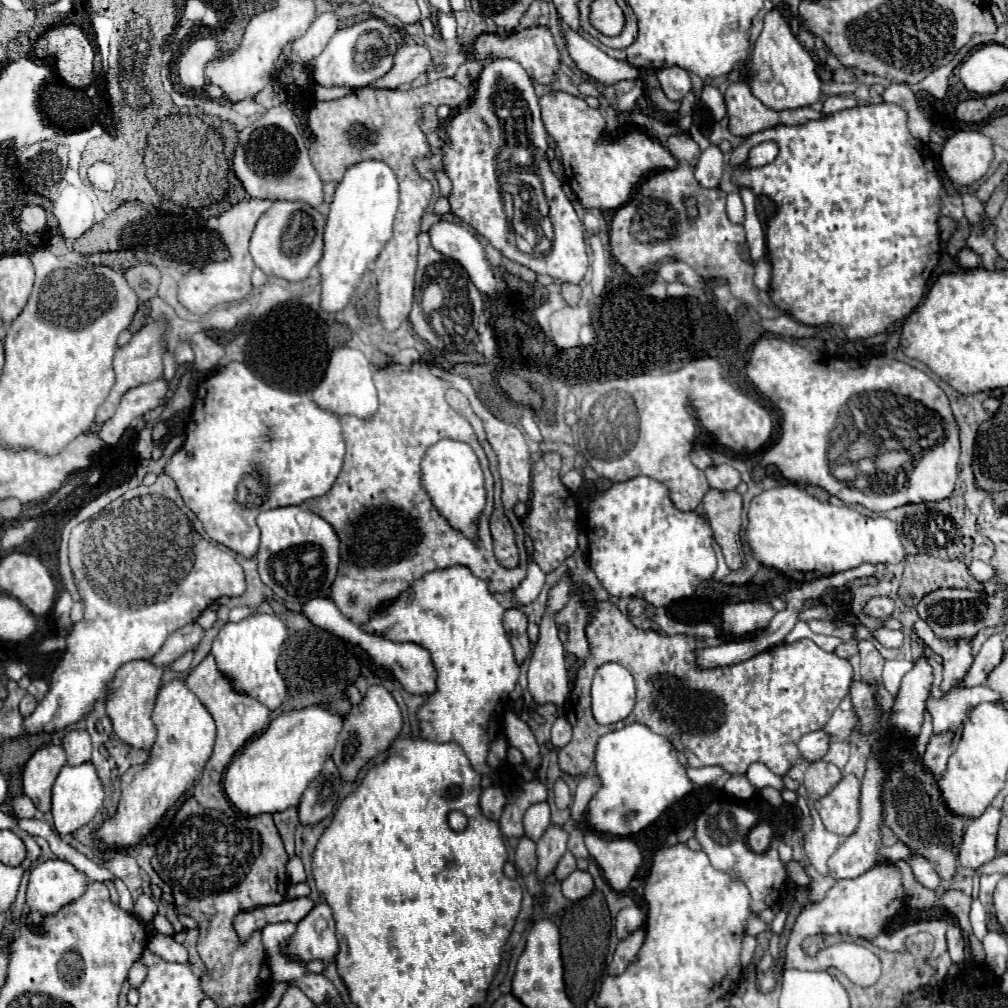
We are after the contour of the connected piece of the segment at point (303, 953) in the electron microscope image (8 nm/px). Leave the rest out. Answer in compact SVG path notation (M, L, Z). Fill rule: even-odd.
M326 902L316 904L310 914L298 922L296 936L284 946L284 952L304 962L320 958L330 964L334 960L338 954L338 940L334 918Z

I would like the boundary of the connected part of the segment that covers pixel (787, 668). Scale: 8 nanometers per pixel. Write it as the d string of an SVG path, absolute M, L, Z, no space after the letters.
M600 602L596 606L586 636L590 656L584 668L578 670L574 690L564 704L564 716L572 724L574 734L558 752L558 766L570 776L584 776L594 762L596 740L622 726L600 726L592 716L590 684L600 664L618 662L626 666L636 680L636 706L628 716L628 724L642 722L654 732L668 736L678 752L684 750L690 766L700 768L716 764L728 774L746 772L752 762L764 764L770 772L788 772L788 768L800 760L796 748L800 736L826 726L853 681L853 676L847 675L849 662L826 654L812 640L780 644L740 664L700 670L694 664L694 636L668 636L656 630L638 630L610 602Z

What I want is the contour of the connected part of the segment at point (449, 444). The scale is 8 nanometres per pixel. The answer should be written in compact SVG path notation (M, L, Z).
M440 440L434 444L426 458L422 460L422 484L426 492L432 496L432 502L436 504L438 512L454 526L460 528L466 536L476 536L476 516L480 516L484 504L486 504L486 492L484 492L484 478L478 464L476 454L472 448L464 442L456 440Z

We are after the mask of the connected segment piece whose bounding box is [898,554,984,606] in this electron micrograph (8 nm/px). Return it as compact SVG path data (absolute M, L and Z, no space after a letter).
M928 554L906 556L898 598L904 606L916 606L924 594L938 588L968 588L984 592L984 586L976 582L962 560L940 560Z

